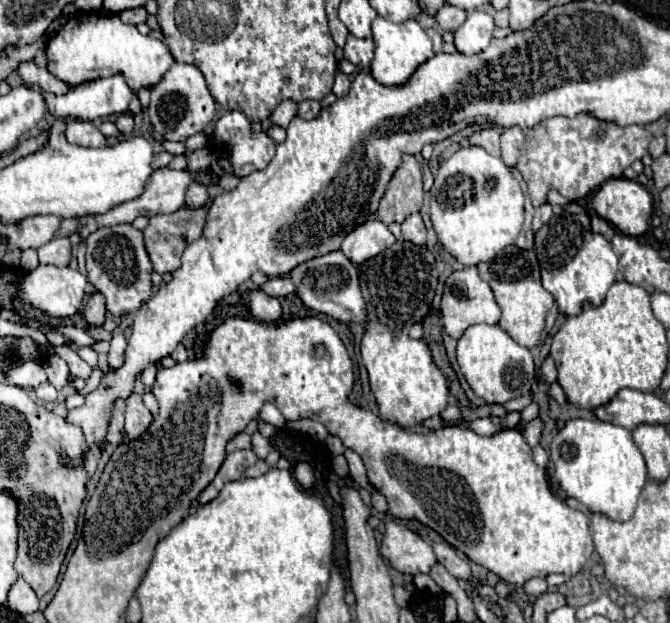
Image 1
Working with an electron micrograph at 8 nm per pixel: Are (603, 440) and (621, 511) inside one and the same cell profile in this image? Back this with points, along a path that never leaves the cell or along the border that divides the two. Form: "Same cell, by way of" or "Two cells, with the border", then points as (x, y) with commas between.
Same cell, by way of (617, 476)

